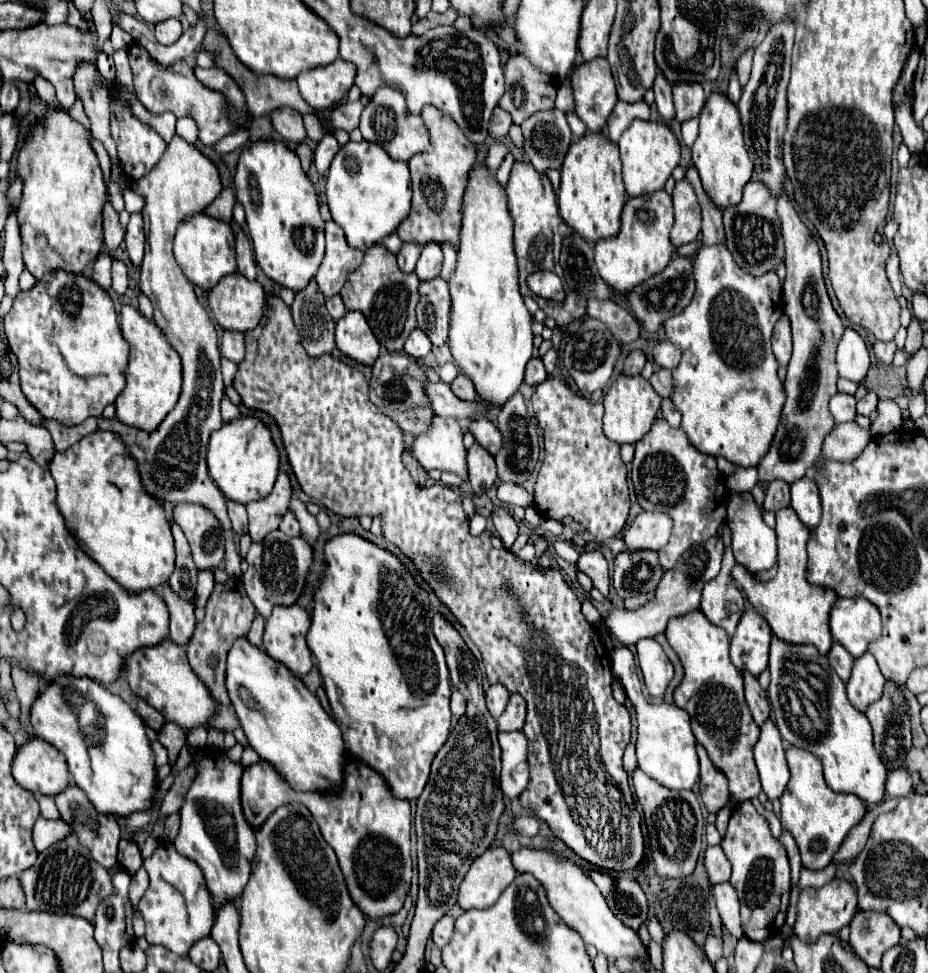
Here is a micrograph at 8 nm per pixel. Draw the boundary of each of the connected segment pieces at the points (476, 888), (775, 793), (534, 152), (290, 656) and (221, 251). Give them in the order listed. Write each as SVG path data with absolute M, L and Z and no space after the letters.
M492 846L466 872L458 890L458 906L462 910L492 906L514 878L510 854L502 846Z
M766 720L760 728L762 732L754 748L754 760L760 772L762 790L770 800L774 800L782 796L790 778L790 772L788 772L782 738L776 724L772 720Z
M552 110L552 112L536 112L536 116L530 116L522 126L522 134L524 134L524 150L526 150L526 158L528 162L538 170L538 172L546 172L550 168L560 170L564 156L568 152L568 146L572 144L572 132L570 126L566 122L566 116L560 110Z
M298 604L276 606L266 620L266 654L284 664L296 676L306 676L312 670L312 652L306 646L308 628L310 616Z
M204 212L188 218L184 224L180 224L174 240L174 256L184 272L184 276L200 286L202 290L214 288L214 284L232 272L236 272L236 254L234 254L234 234L230 224L224 220L216 220L210 216L204 216Z

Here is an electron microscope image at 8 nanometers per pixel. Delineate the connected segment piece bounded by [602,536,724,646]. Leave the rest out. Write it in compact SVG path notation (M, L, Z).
M714 536L712 540L706 540L704 544L694 544L692 548L688 548L688 552L684 552L680 556L676 566L672 570L664 572L662 580L660 580L660 584L656 588L654 600L646 602L638 610L614 608L614 610L608 612L608 616L602 618L602 622L608 626L608 632L614 634L616 640L620 640L624 646L632 646L632 644L636 644L636 640L654 638L654 636L662 634L666 630L666 624L668 624L670 618L686 616L688 612L698 610L704 584L714 580L718 576L718 572L720 572L722 548L724 546L722 546L720 536Z

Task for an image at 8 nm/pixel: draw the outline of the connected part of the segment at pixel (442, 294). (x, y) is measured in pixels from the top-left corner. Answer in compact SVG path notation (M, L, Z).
M436 278L430 280L428 284L420 282L420 302L416 306L416 316L418 316L418 328L432 340L432 346L444 346L448 338L448 328L450 328L450 294L448 294L448 284L444 280Z

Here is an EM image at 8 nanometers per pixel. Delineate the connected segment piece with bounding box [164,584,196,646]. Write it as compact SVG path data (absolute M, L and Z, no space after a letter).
M164 584L164 602L170 610L170 640L178 646L186 646L194 634L194 606L186 600L180 600Z

